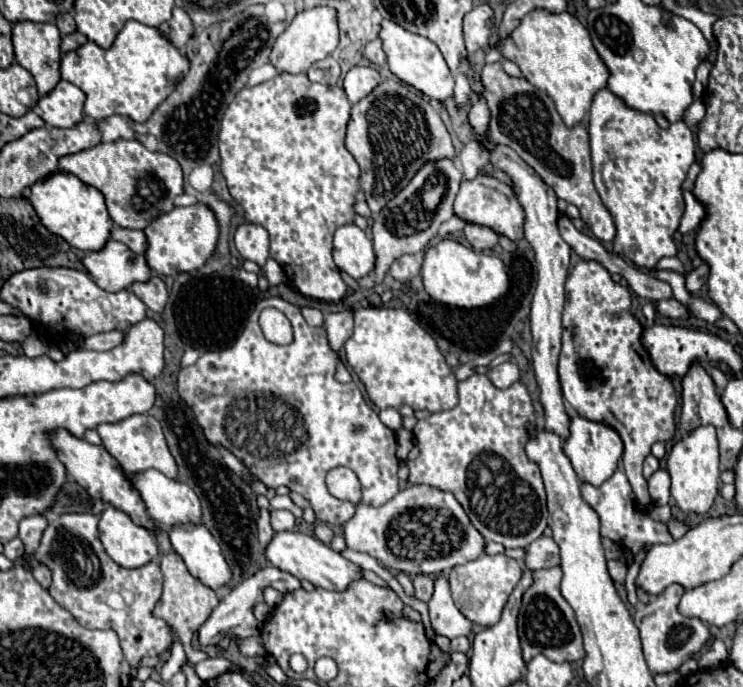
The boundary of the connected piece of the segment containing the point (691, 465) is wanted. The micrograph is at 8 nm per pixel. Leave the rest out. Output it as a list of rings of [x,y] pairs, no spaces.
[[[698,427],[694,433],[686,435],[678,441],[672,451],[668,453],[668,473],[672,479],[672,499],[676,501],[678,509],[684,513],[706,513],[716,495],[720,483],[720,469],[718,469],[718,439],[714,427]]]

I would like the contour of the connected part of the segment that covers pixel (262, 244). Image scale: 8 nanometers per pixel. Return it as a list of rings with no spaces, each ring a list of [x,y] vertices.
[[[240,225],[236,229],[234,235],[234,243],[238,253],[244,259],[250,259],[254,263],[258,263],[260,267],[266,263],[268,259],[268,231],[264,231],[264,227],[260,225]]]

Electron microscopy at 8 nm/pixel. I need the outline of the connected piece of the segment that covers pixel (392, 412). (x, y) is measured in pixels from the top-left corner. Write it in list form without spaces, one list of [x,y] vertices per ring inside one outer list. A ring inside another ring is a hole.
[[[392,407],[380,411],[380,421],[382,421],[386,427],[390,427],[392,431],[398,431],[398,429],[402,427],[402,415],[400,415],[396,409],[392,409]]]

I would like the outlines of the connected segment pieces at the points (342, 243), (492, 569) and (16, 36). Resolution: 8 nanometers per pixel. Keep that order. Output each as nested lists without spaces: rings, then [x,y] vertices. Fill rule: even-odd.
[[[356,225],[338,227],[334,233],[334,261],[354,279],[370,275],[376,263],[372,239]]]
[[[480,555],[474,561],[468,561],[460,567],[454,567],[448,581],[450,581],[450,591],[456,607],[476,625],[482,627],[492,627],[500,621],[504,603],[508,601],[510,593],[514,591],[516,583],[520,581],[522,567],[506,557],[506,555]]]
[[[16,23],[12,29],[12,41],[14,41],[14,51],[16,51],[16,61],[28,69],[38,85],[40,97],[48,95],[56,83],[62,79],[60,77],[60,31],[54,23]]]

